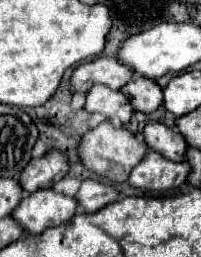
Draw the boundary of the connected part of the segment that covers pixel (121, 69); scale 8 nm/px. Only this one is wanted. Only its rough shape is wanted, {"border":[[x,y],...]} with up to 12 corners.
{"border":[[100,56],[72,74],[72,92],[94,84],[120,90],[134,70],[118,56]]}

